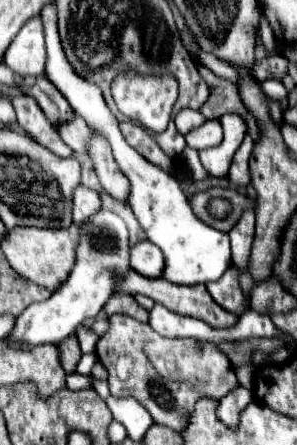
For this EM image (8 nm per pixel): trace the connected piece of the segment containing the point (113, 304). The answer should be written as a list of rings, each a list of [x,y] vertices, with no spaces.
[[[119,292],[117,296],[113,296],[113,300],[109,300],[109,304],[105,304],[105,312],[107,316],[113,316],[113,314],[127,314],[143,324],[149,322],[149,312],[145,308],[141,308],[131,294],[123,294]]]

